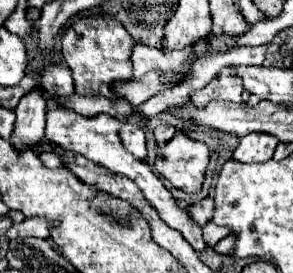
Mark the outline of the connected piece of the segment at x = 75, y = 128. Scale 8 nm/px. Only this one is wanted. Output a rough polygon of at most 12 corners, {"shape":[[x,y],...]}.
{"shape":[[46,111],[46,139],[132,179],[196,249],[202,227],[118,137],[126,121]]}

